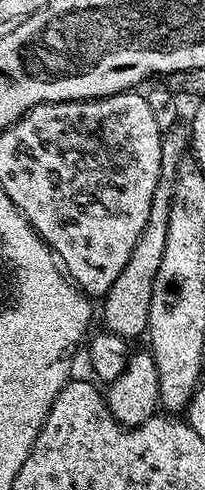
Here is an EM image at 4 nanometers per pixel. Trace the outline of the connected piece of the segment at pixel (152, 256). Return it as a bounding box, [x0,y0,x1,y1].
[101,123,188,341]

